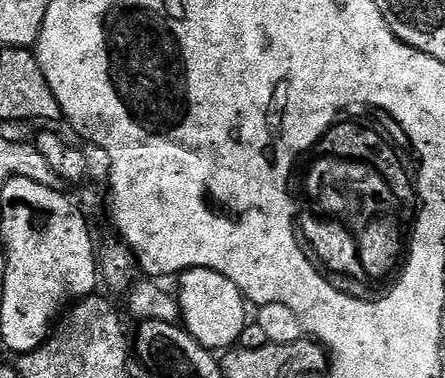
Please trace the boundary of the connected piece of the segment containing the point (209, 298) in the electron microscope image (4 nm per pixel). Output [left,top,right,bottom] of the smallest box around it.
[178,269,246,351]

